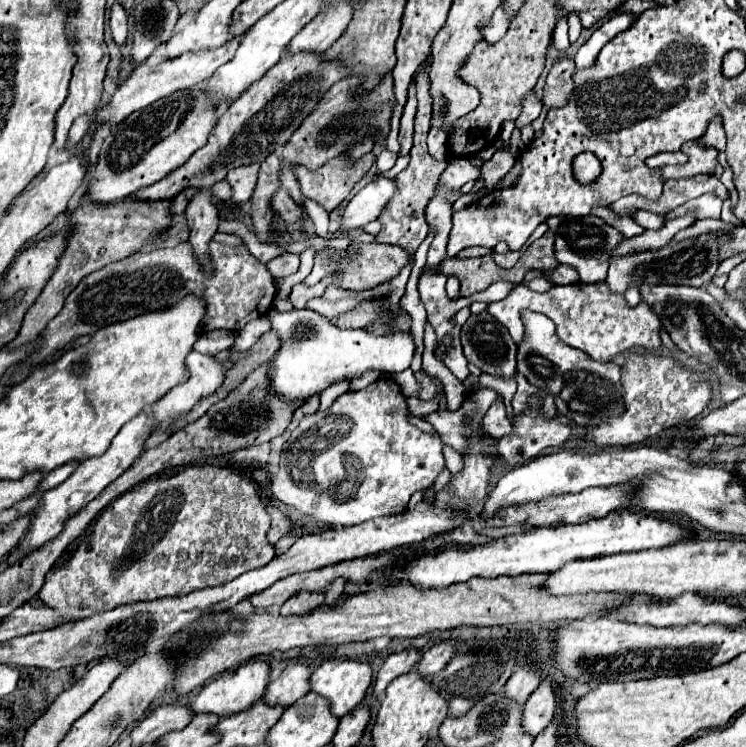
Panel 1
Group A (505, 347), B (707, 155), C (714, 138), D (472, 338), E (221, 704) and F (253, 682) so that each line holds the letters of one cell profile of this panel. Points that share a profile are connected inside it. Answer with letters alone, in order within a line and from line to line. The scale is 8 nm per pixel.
A D
B
C
E F

